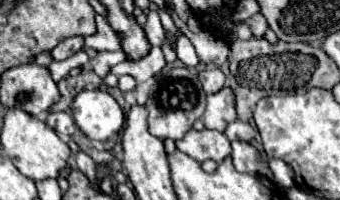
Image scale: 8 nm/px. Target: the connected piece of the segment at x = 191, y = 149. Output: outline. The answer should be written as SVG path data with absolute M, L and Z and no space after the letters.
M191 129L183 139L177 141L177 149L187 153L189 157L197 159L199 163L203 163L207 159L221 163L229 155L231 145L229 145L229 139L219 131L209 131L209 129L195 131L195 129Z

